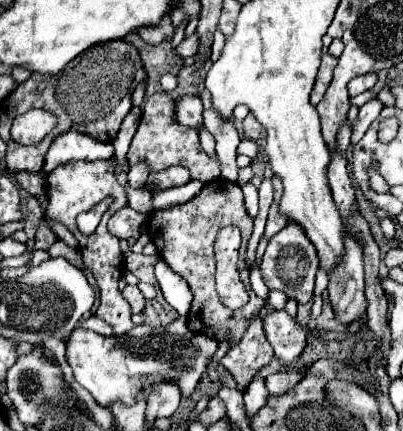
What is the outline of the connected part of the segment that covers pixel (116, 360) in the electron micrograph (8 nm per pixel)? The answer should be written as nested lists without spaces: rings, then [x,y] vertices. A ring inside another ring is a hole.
[[[177,318],[161,332],[151,332],[149,324],[137,324],[127,336],[99,336],[91,330],[75,328],[67,342],[67,362],[75,380],[91,392],[99,406],[109,408],[115,402],[135,404],[141,392],[147,394],[151,384],[171,380],[179,386],[183,398],[191,398],[201,376],[211,368],[217,342],[209,336],[195,334],[187,328],[185,318]]]

